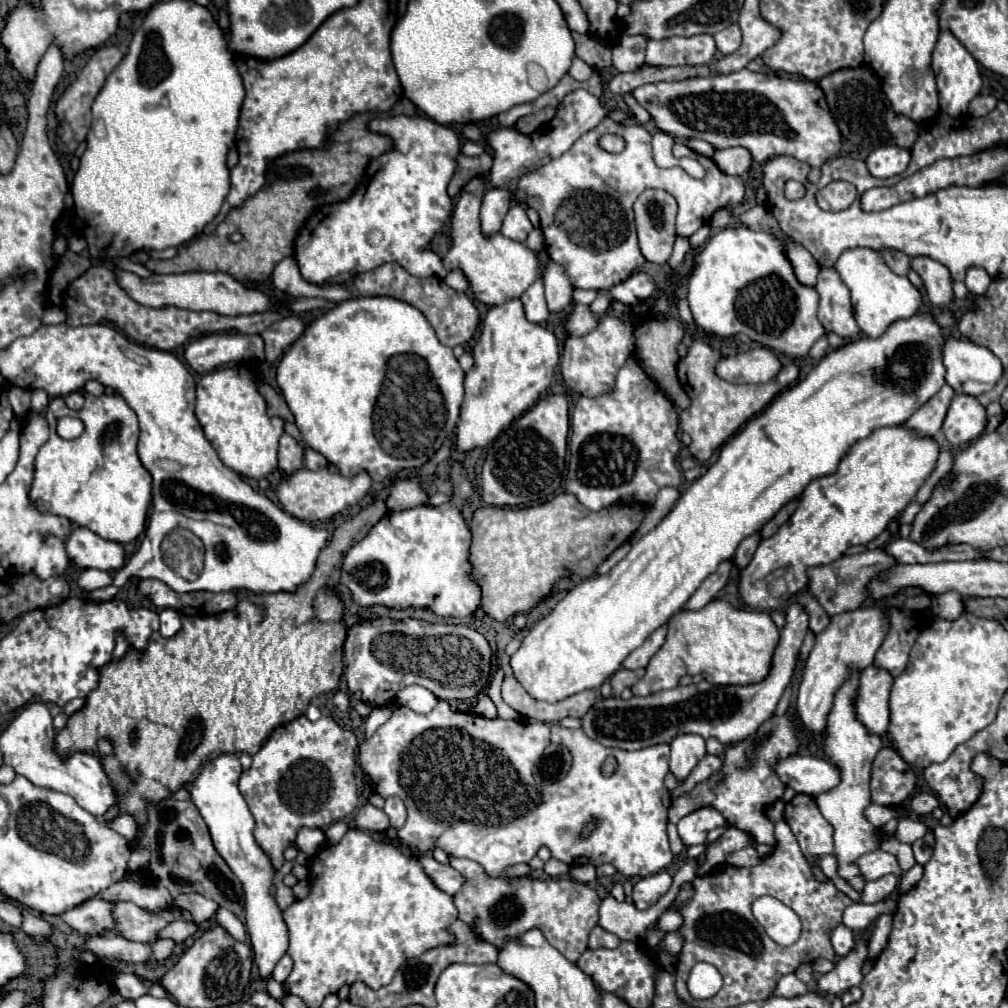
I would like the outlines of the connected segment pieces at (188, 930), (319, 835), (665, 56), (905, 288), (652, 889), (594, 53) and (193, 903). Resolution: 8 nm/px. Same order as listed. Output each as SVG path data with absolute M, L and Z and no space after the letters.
M174 921L159 932L158 939L171 938L176 943L183 942L193 936L197 929L198 925L193 922Z
M302 828L298 832L298 838L296 838L296 848L300 852L306 852L306 854L316 854L320 848L324 846L324 832L320 828L312 830L312 828Z
M710 34L698 36L670 36L662 40L650 40L646 48L646 64L654 66L682 66L682 64L706 64L714 60L716 44Z
M870 248L844 250L838 258L838 262L834 264L834 268L852 294L852 306L854 306L854 314L856 314L856 322L858 322L860 330L870 338L882 336L882 332L894 320L914 316L922 304L922 296L920 296L918 288L906 276L894 274L884 264L880 252L876 252L876 250L870 250Z
M658 872L652 876L640 878L634 884L634 892L632 892L634 906L638 910L648 910L668 892L670 886L672 886L672 876L668 872Z
M572 32L572 36L576 42L576 56L582 58L588 66L592 66L594 70L604 70L604 68L612 66L612 62L610 62L612 50L604 42L592 38L590 34Z
M198 893L181 894L175 899L174 904L188 910L196 924L210 919L219 907L215 901L204 898Z

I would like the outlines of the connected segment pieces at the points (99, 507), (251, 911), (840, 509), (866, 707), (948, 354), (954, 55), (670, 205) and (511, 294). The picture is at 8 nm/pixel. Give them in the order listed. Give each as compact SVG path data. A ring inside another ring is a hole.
M86 394L86 404L78 412L70 412L62 398L50 400L46 420L50 424L50 438L34 460L30 502L42 514L64 516L104 540L126 544L138 538L146 524L152 480L136 454L140 430L134 410L118 394ZM62 416L80 418L86 428L84 434L76 440L62 440L56 434L56 422Z
M222 754L210 760L200 776L188 786L192 802L200 810L208 830L212 834L214 846L218 854L226 860L234 876L242 882L244 896L246 896L246 930L250 936L250 946L254 950L254 960L260 970L264 982L272 978L272 972L278 960L288 950L288 928L282 918L282 910L276 904L274 894L270 892L274 886L276 868L270 856L256 844L254 840L254 816L248 810L246 800L238 790L238 778L242 774L242 766L238 762L238 754Z
M904 424L878 428L868 438L856 442L836 474L814 480L804 490L790 522L782 524L774 536L760 540L752 562L740 572L742 600L750 608L780 608L794 594L806 590L808 568L830 564L848 546L874 540L916 496L936 468L938 454L940 446L932 436L924 436Z
M868 666L860 672L858 690L854 698L856 720L876 736L888 730L888 696L892 688L892 676L880 668Z
M948 338L944 344L946 382L960 394L980 396L1002 378L1002 362L984 346Z
M940 30L934 54L932 54L932 70L936 74L938 82L938 92L940 92L940 110L950 114L950 116L962 116L968 110L968 104L972 98L978 96L982 88L982 78L978 70L978 62L974 56L962 46L962 42L950 32L950 30Z
M646 190L638 196L634 214L644 258L654 264L666 264L676 240L676 200L664 190Z
M472 178L462 194L460 200L454 208L452 214L452 246L450 246L450 270L460 268L474 292L474 298L478 302L484 302L488 306L498 306L504 304L506 300L520 298L532 282L544 276L546 264L538 260L538 254L526 248L520 242L506 240L502 234L494 234L492 238L482 236L480 232L480 204L482 204L482 194L484 194L484 178Z

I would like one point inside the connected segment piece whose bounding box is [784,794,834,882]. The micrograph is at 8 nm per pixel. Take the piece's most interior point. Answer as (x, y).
(814, 833)

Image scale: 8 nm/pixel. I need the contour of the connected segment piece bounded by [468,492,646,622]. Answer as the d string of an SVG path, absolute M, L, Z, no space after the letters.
M558 494L550 502L544 502L540 506L530 508L478 508L470 520L472 530L472 544L470 544L470 580L480 586L480 608L494 620L504 622L520 612L528 612L534 608L542 598L546 598L554 584L562 578L562 574L568 570L572 574L578 574L580 578L588 578L596 572L596 568L624 542L632 538L636 528L640 526L646 510L638 504L632 506L608 506L600 512L586 510L574 494Z

